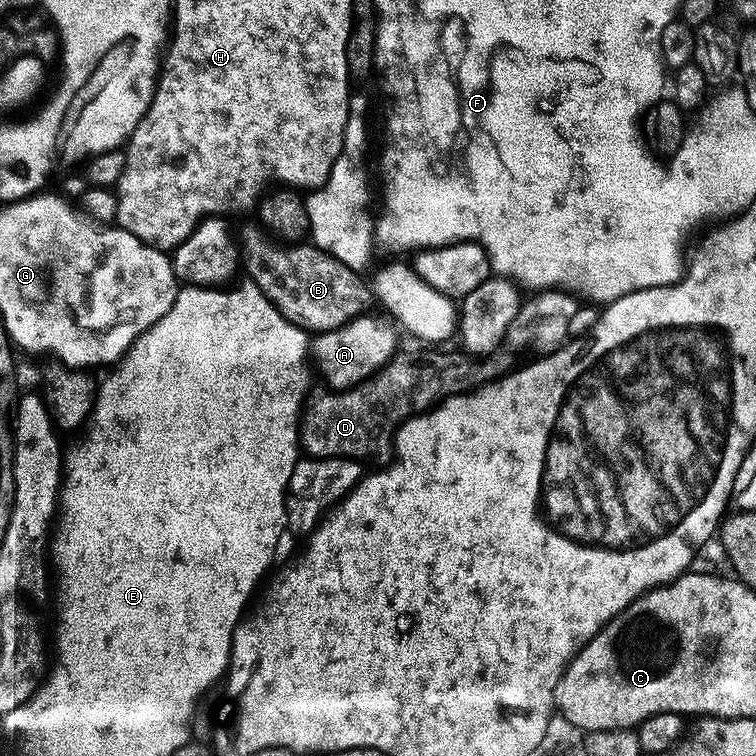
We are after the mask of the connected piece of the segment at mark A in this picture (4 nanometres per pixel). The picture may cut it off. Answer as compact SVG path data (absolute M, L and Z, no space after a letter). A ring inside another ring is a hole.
M356 316L349 324L329 332L321 332L312 344L314 362L320 366L320 372L329 389L352 388L361 384L367 376L372 376L397 355L396 332L398 328L391 319L380 316Z

